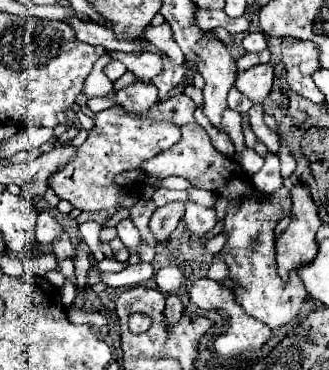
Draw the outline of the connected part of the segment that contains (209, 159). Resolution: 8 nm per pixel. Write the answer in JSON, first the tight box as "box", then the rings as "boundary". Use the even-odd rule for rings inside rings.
{"box":[137,94,307,328],"boundary":[[[175,94],[169,100],[157,102],[151,110],[137,114],[151,122],[171,122],[181,130],[181,140],[175,146],[157,154],[155,158],[145,160],[139,170],[157,178],[181,176],[191,182],[191,186],[209,190],[229,202],[223,226],[223,232],[227,234],[227,244],[223,246],[219,256],[229,268],[229,278],[237,280],[233,286],[235,302],[249,316],[265,322],[269,328],[281,328],[301,312],[307,296],[303,282],[295,272],[289,272],[289,280],[285,282],[277,274],[275,266],[275,226],[291,212],[291,194],[285,186],[281,186],[269,196],[259,196],[245,170],[235,160],[223,156],[213,148],[207,132],[193,118],[195,108],[197,106],[189,96]]]}

